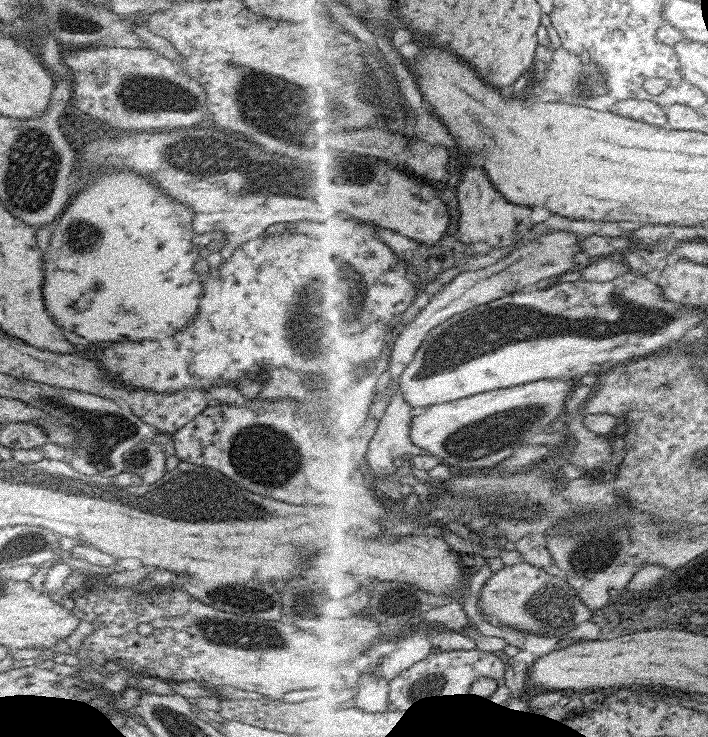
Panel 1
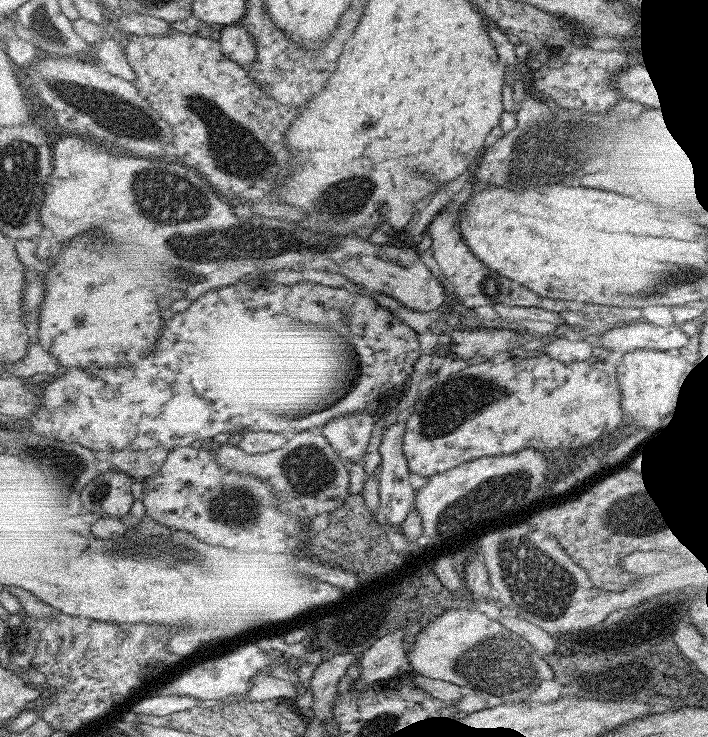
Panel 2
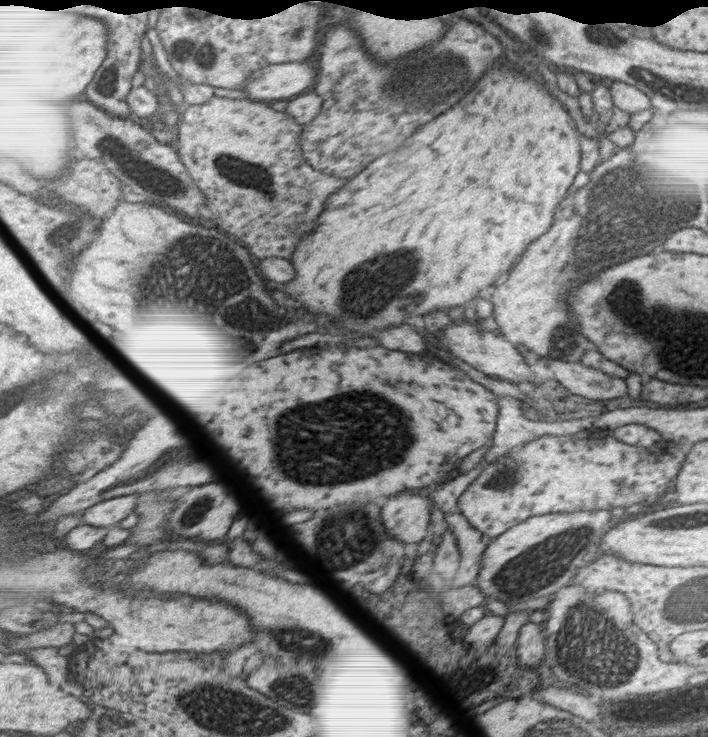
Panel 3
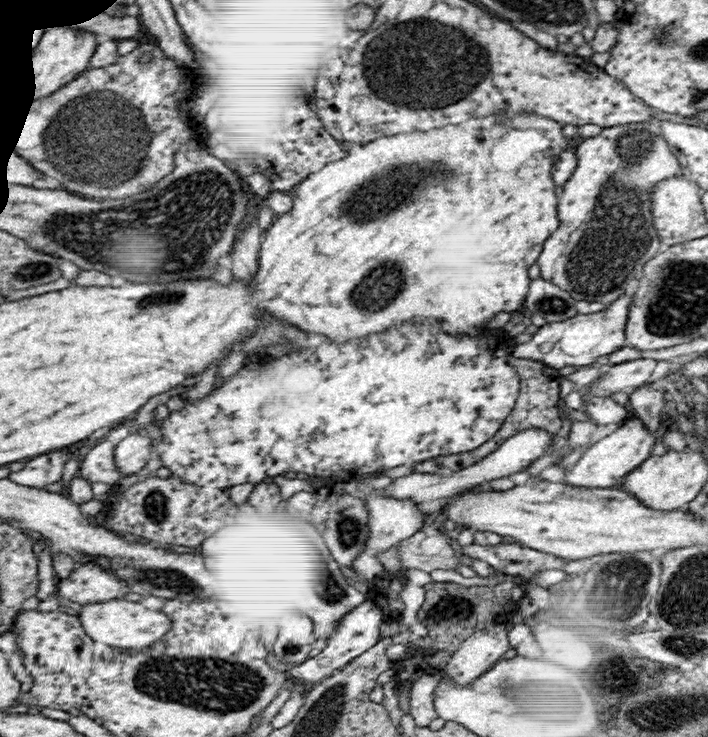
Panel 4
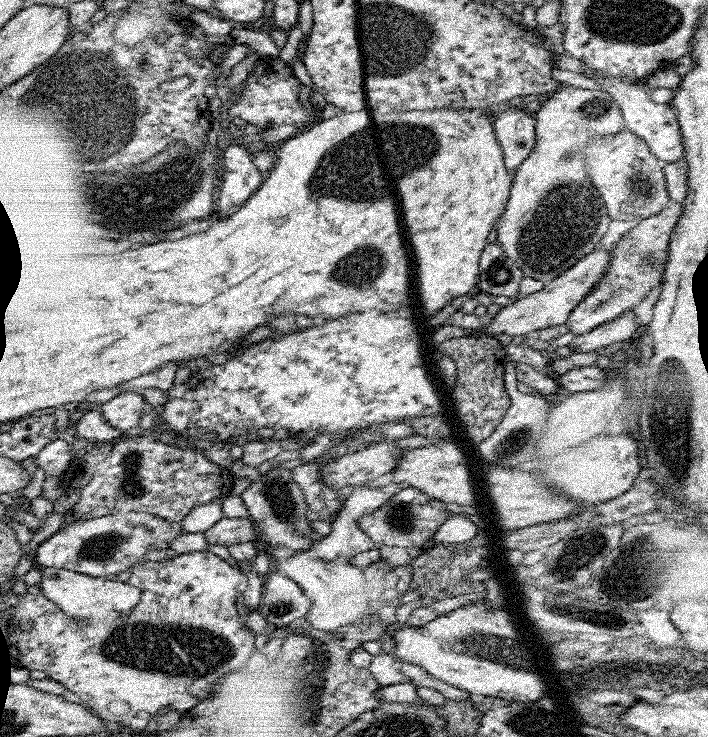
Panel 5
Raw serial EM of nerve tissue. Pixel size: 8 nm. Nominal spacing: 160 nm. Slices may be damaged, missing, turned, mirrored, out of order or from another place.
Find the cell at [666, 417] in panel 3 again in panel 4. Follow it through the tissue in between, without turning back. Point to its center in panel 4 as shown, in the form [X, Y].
[647, 403]

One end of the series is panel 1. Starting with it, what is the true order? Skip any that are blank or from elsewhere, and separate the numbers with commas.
1, 2, 3, 4, 5

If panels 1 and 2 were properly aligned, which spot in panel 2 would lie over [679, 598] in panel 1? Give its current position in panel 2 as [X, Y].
[634, 658]

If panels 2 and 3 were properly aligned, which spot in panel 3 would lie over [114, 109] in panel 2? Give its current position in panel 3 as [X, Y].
[173, 185]

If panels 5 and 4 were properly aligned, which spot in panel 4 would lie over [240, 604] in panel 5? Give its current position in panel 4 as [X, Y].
[258, 636]

